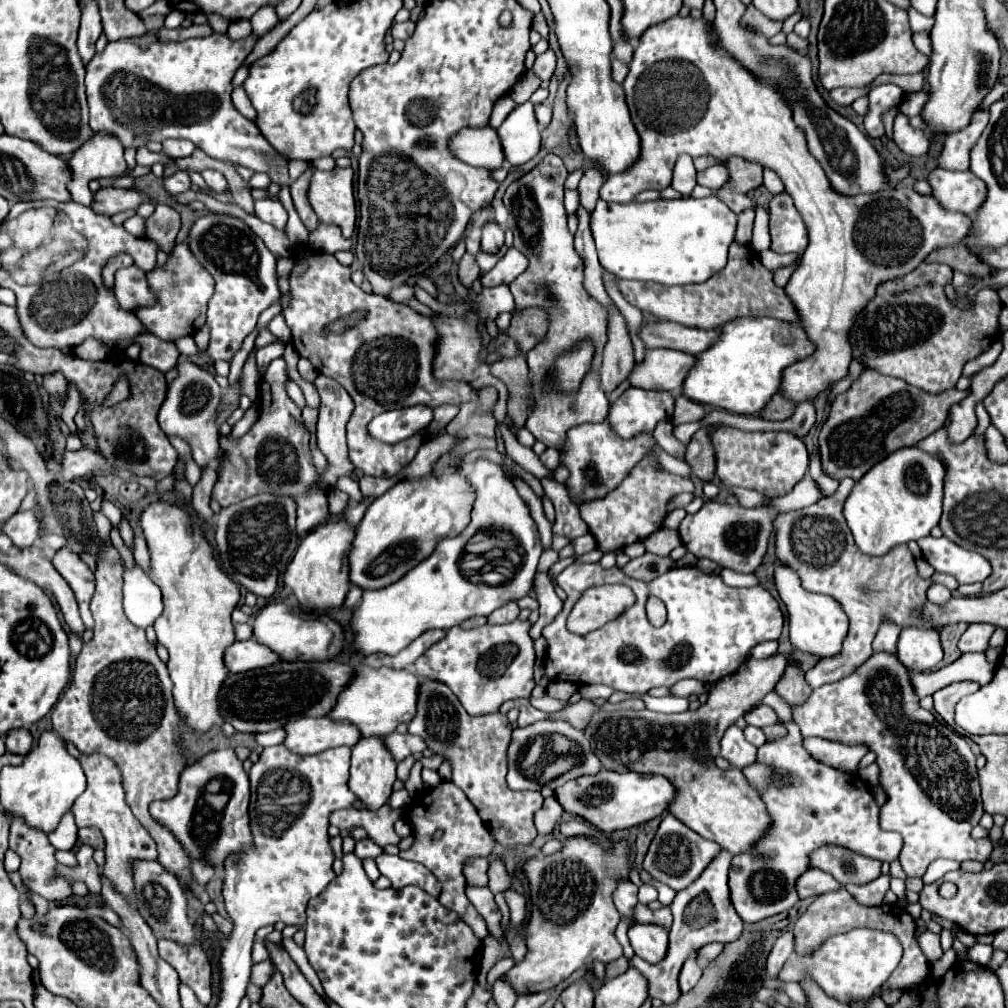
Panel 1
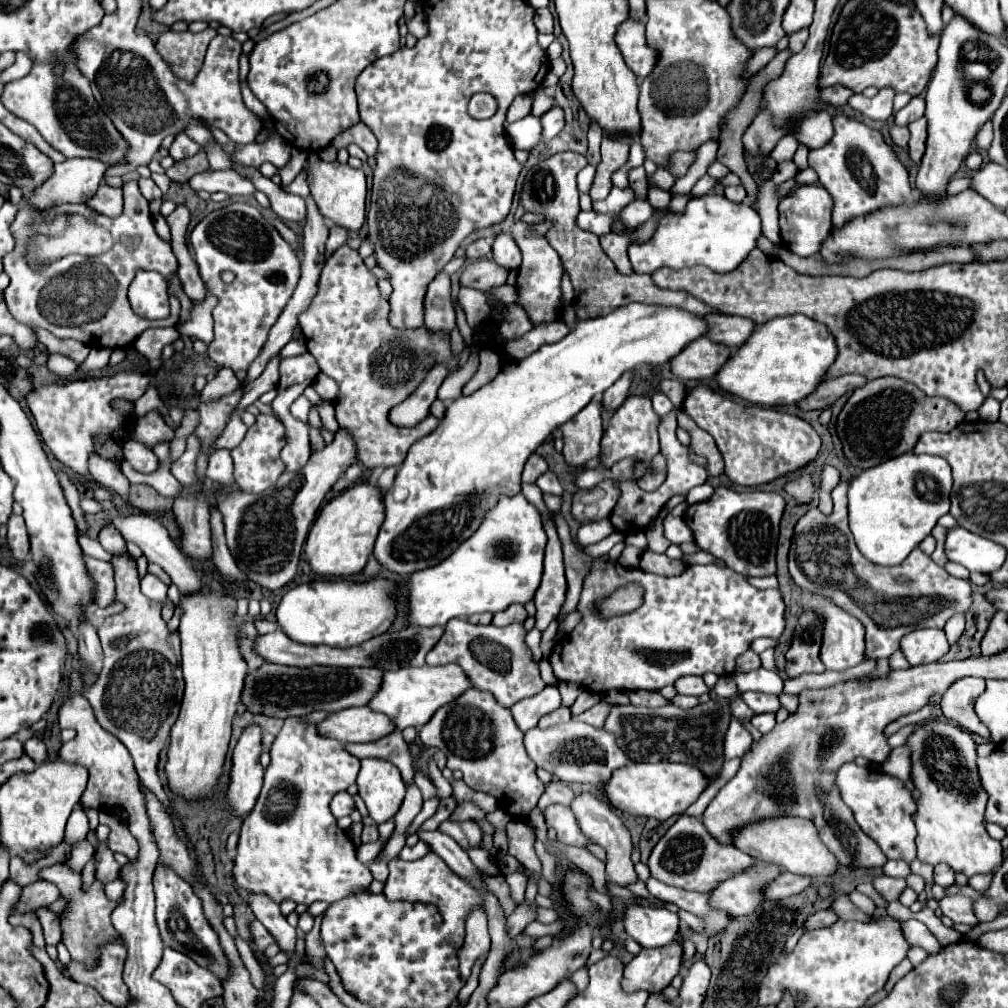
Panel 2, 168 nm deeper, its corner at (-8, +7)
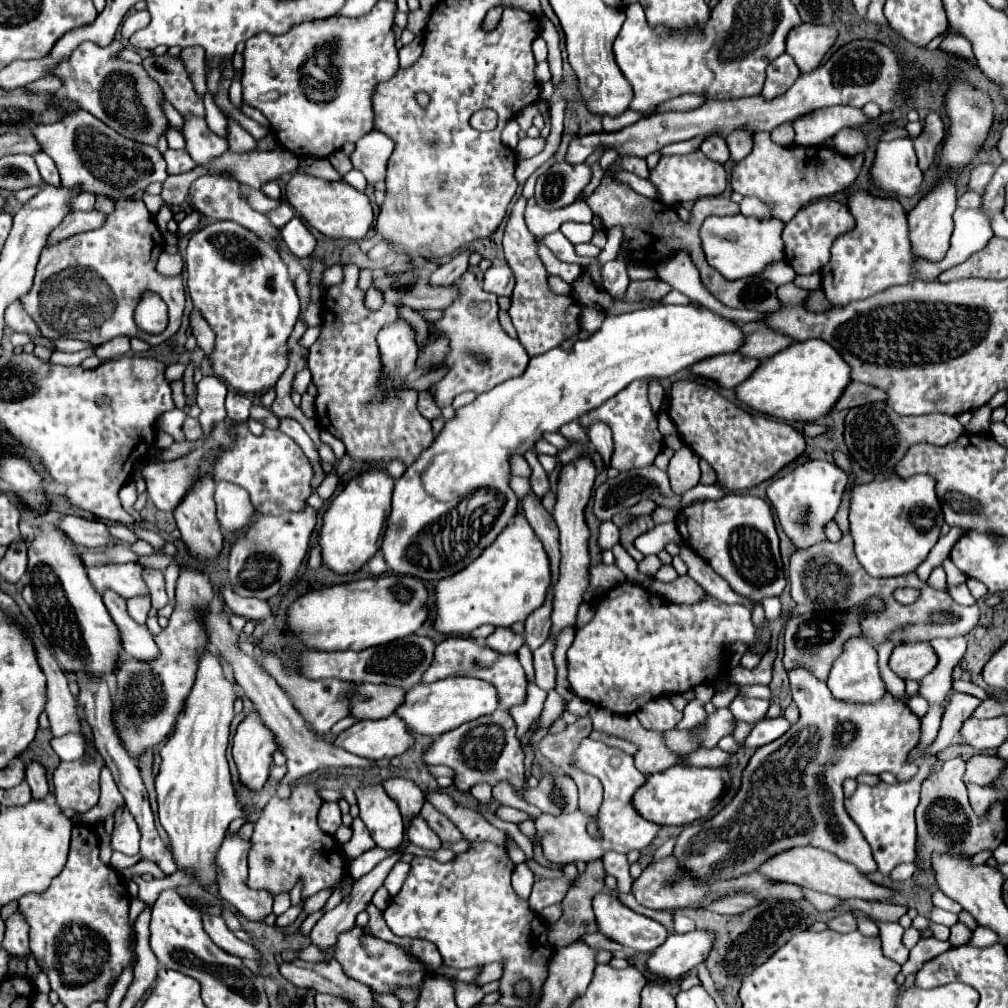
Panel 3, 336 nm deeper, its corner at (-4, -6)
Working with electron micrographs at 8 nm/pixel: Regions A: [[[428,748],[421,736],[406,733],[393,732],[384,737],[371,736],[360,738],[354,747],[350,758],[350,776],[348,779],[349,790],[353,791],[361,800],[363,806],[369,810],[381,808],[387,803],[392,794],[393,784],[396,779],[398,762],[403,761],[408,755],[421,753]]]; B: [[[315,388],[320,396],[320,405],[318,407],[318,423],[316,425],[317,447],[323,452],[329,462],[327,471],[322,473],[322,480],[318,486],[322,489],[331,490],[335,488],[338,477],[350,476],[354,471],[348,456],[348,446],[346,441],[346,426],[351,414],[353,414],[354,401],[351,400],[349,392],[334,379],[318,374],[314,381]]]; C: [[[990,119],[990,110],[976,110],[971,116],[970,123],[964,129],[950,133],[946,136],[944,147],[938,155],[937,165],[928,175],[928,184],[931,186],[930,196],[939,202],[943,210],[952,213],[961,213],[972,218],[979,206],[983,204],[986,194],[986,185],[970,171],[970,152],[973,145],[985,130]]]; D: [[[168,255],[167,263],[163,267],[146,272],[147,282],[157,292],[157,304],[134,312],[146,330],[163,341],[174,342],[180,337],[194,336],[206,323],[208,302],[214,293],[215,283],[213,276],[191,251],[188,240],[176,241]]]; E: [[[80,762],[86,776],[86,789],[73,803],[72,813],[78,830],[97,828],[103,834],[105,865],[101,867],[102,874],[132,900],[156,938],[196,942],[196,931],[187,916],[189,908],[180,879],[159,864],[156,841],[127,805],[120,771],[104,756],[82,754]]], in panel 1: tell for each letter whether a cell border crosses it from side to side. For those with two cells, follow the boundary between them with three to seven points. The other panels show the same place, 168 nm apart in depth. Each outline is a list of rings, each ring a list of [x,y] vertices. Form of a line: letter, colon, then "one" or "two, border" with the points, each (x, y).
A: two, border (384, 738), (384, 744), (397, 762)
B: one
C: two, border (939, 168), (954, 170), (969, 170)
D: one
E: two, border (157, 860), (135, 859), (130, 864), (131, 883), (133, 885), (130, 897)

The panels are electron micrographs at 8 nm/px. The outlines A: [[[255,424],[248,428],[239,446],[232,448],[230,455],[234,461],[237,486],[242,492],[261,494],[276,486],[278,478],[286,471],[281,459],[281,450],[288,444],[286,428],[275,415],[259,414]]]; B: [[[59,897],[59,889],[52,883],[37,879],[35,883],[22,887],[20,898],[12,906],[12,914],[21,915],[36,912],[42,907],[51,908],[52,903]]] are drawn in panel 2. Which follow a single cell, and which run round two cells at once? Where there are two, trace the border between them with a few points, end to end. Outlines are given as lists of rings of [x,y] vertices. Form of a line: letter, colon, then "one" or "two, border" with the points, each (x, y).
A: one
B: one

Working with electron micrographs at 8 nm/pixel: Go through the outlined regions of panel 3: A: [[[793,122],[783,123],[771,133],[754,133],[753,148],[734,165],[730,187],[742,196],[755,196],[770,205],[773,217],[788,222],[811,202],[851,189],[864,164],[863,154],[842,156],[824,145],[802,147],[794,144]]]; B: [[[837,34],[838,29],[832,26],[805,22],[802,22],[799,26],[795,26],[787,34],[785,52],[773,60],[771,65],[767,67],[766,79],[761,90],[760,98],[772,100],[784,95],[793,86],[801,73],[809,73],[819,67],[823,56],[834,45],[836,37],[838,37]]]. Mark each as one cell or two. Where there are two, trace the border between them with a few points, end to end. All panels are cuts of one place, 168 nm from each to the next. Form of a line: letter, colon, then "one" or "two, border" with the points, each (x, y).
A: two, border (770, 133), (770, 138), (774, 142), (783, 146), (790, 143), (793, 144)
B: two, border (785, 52), (793, 59), (793, 62), (801, 72)

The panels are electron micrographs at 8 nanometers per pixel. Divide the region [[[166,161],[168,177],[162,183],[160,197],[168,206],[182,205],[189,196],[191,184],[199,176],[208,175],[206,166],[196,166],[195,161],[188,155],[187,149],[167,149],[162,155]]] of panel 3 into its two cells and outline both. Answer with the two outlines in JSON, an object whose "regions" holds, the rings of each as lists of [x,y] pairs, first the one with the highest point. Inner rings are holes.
{"regions":[[[[167,149],[162,155],[166,161],[166,170],[168,176],[179,175],[191,171],[196,166],[195,161],[188,155],[187,149]]],[[[195,166],[191,171],[180,173],[179,175],[168,176],[162,183],[163,190],[160,197],[168,206],[182,205],[189,196],[191,184],[199,179],[199,176],[208,175],[206,166]]]]}

